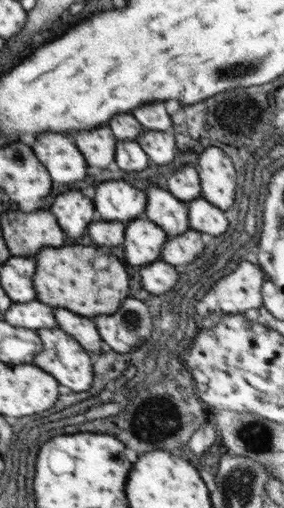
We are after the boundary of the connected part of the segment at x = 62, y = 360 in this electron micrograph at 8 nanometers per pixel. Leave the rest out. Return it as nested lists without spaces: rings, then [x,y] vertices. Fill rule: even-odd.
[[[61,329],[36,330],[43,342],[43,351],[33,365],[51,373],[61,385],[81,393],[91,387],[94,375],[93,355],[83,350],[71,335]]]

